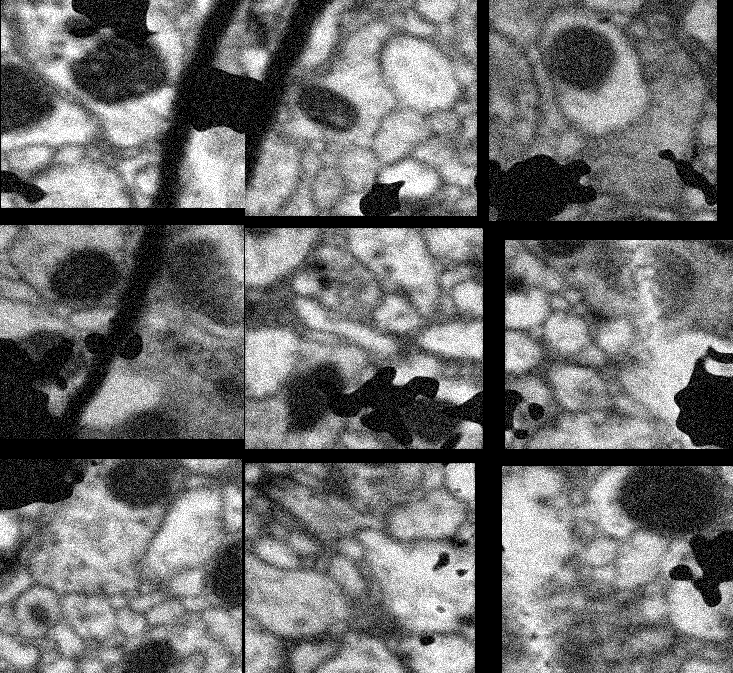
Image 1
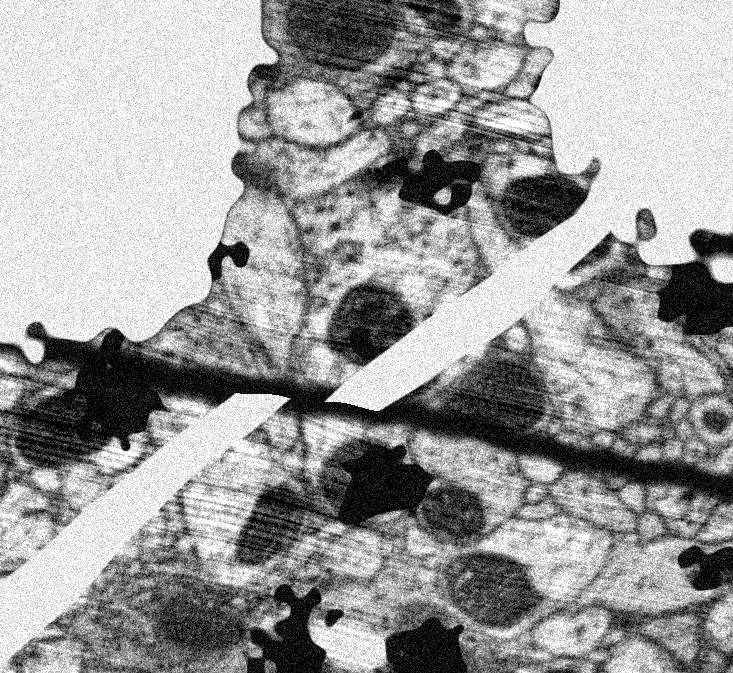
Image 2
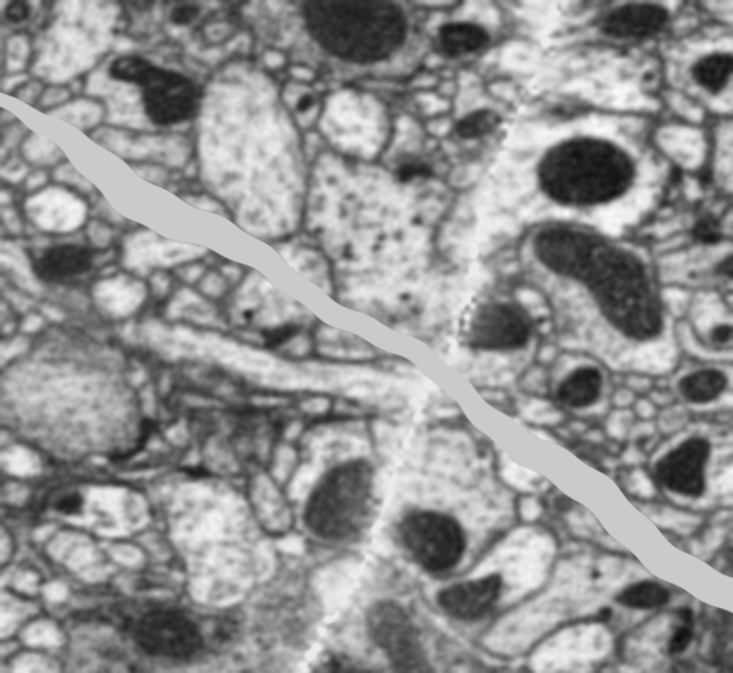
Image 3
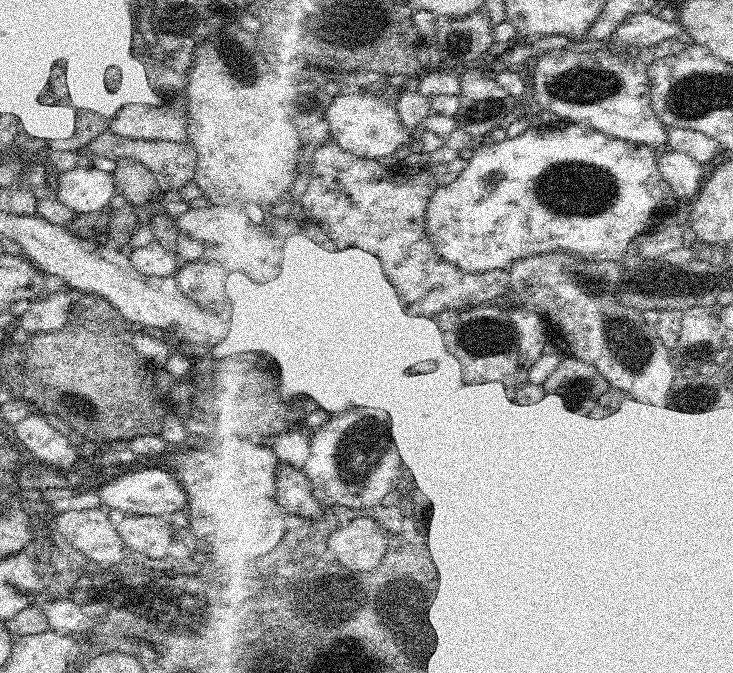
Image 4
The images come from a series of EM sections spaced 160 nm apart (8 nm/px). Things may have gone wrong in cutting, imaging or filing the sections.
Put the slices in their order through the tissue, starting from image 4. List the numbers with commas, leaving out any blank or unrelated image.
4, 3, 2, 1

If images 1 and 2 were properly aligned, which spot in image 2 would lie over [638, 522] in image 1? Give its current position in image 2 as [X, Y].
[88, 454]

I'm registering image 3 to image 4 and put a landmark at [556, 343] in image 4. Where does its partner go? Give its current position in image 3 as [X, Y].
[567, 330]

